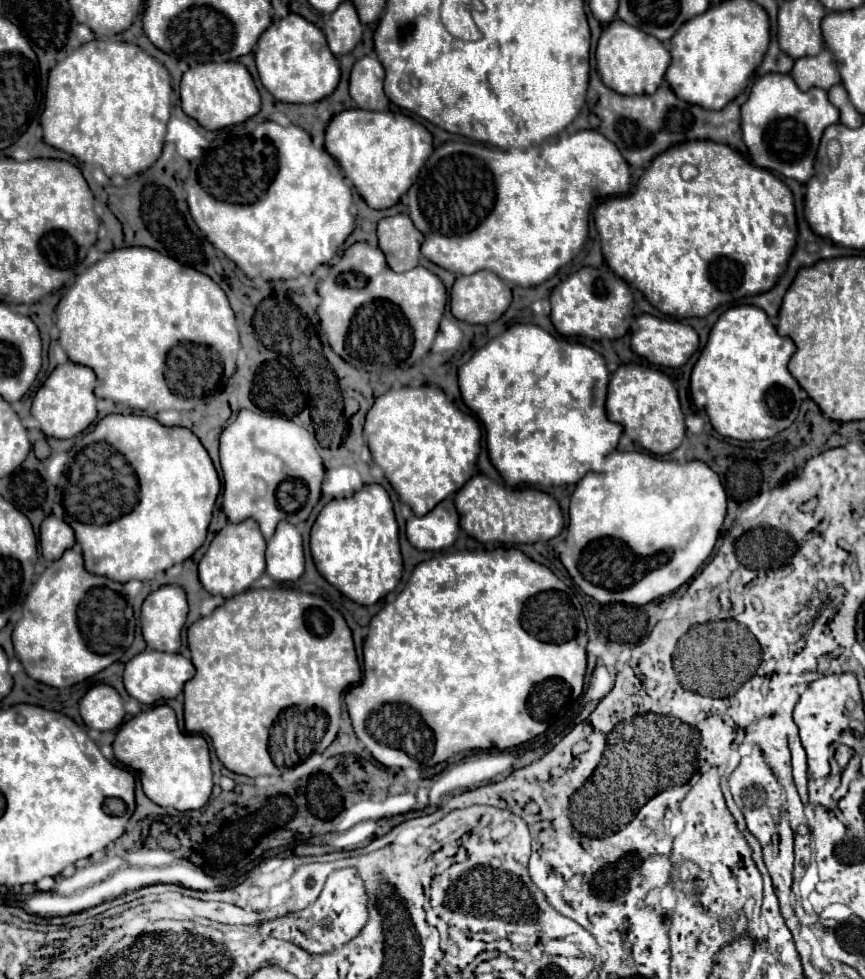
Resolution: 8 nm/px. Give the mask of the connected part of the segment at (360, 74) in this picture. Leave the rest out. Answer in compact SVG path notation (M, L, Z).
M376 56L360 58L350 74L350 96L364 110L386 110L388 98L382 90L384 68Z

